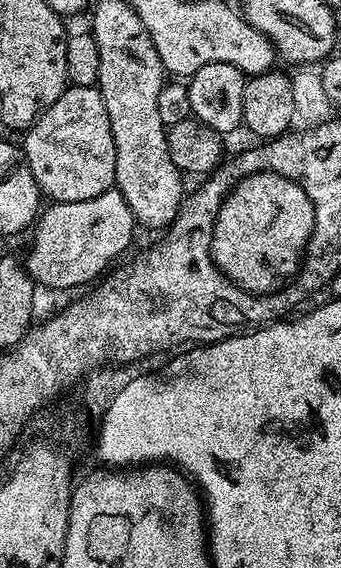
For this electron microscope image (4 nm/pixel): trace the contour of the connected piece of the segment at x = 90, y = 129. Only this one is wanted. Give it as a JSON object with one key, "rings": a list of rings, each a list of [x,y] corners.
{"rings":[[[69,85],[63,91],[63,95],[59,95],[59,99],[51,103],[51,107],[47,107],[47,111],[37,116],[33,126],[24,130],[23,137],[25,158],[31,167],[31,175],[35,175],[35,183],[50,202],[85,202],[114,188],[115,139],[111,135],[111,123],[100,89],[92,85]]]}

